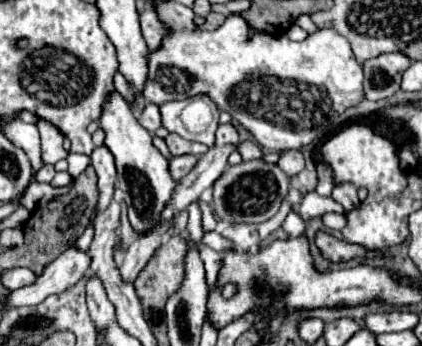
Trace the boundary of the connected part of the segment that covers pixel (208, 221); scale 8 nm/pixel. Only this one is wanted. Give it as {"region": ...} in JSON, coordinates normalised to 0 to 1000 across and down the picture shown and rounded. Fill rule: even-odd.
{"region":[[[472,578],[472,601],[476,601],[476,618],[481,618],[481,653],[486,653],[486,665],[509,665],[514,636],[505,630],[500,601],[495,601],[495,595],[491,595],[481,578]]]}

